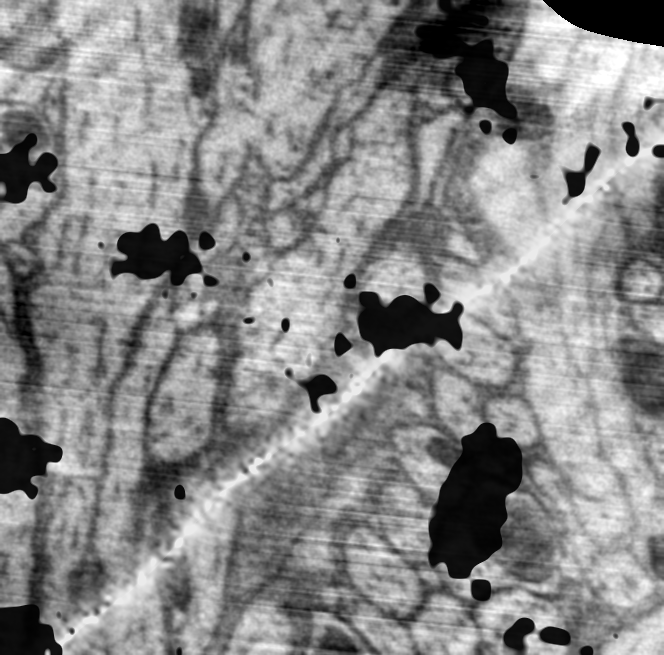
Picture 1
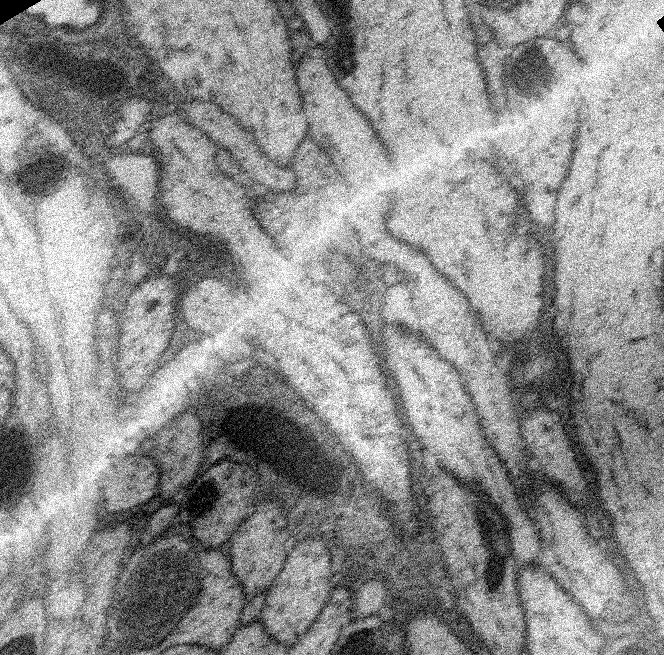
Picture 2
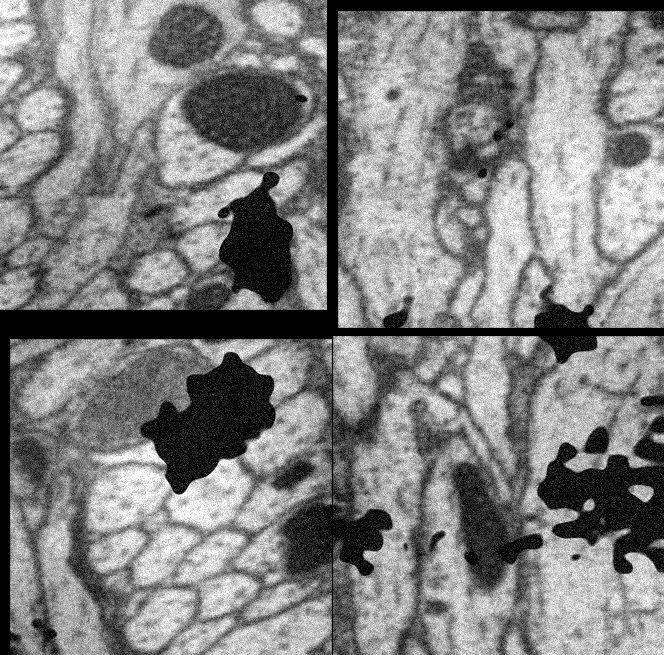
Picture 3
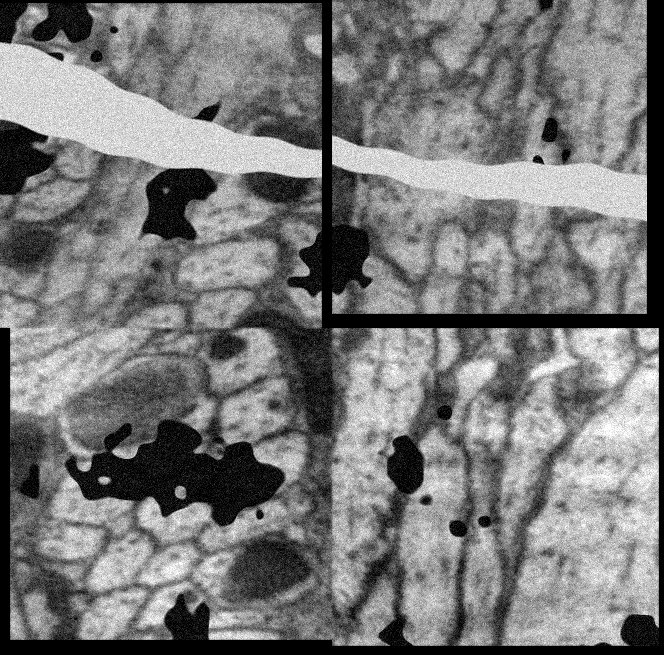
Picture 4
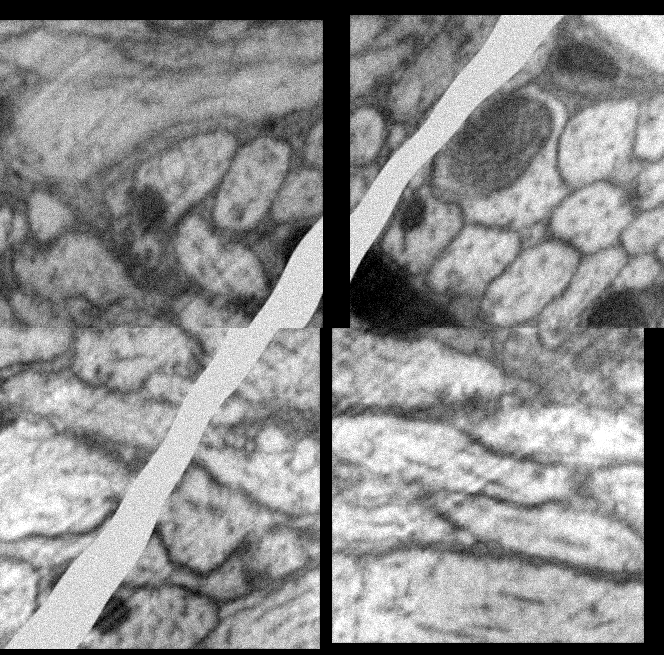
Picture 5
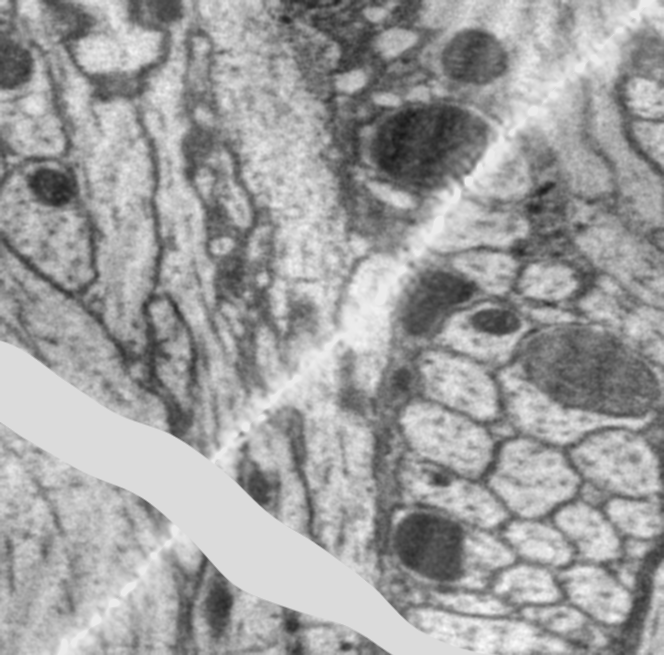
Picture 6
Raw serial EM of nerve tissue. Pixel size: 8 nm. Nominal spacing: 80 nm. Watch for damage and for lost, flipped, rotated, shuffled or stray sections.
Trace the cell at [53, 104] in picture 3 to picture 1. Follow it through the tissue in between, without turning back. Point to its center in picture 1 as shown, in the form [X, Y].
[642, 282]

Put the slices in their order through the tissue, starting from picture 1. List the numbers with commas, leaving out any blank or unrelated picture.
1, 2, 5, 4, 6, 3

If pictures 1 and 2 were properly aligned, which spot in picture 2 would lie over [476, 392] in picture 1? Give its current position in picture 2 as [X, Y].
[155, 452]

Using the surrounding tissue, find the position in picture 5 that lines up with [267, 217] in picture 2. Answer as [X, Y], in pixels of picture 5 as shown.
[134, 325]

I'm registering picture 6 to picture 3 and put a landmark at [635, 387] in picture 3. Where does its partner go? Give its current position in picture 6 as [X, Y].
[42, 484]

